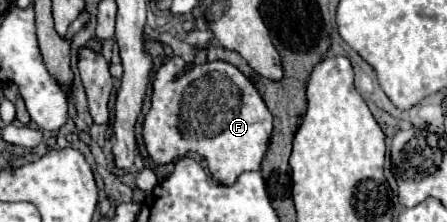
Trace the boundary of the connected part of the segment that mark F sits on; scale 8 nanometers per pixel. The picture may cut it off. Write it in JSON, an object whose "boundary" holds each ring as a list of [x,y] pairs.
{"boundary":[[[172,56],[153,76],[151,108],[143,125],[143,139],[151,159],[163,165],[179,157],[185,157],[187,151],[195,151],[207,159],[211,175],[223,185],[235,183],[235,179],[243,171],[257,171],[267,151],[271,129],[273,129],[273,115],[269,113],[259,91],[237,67],[225,61],[203,63],[203,65],[195,65],[187,73],[185,71],[187,71],[187,63],[178,56]]]}

